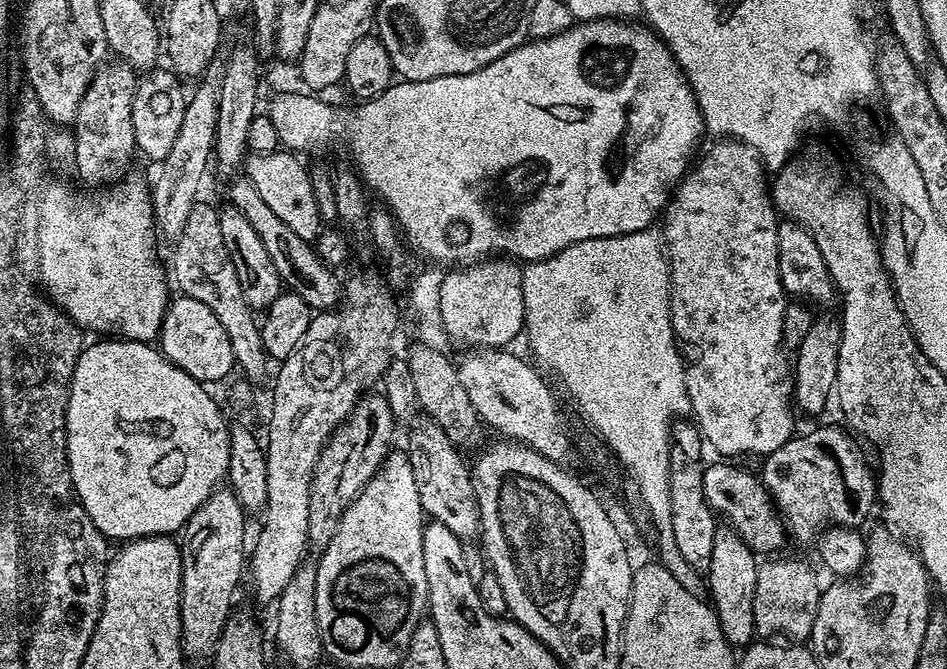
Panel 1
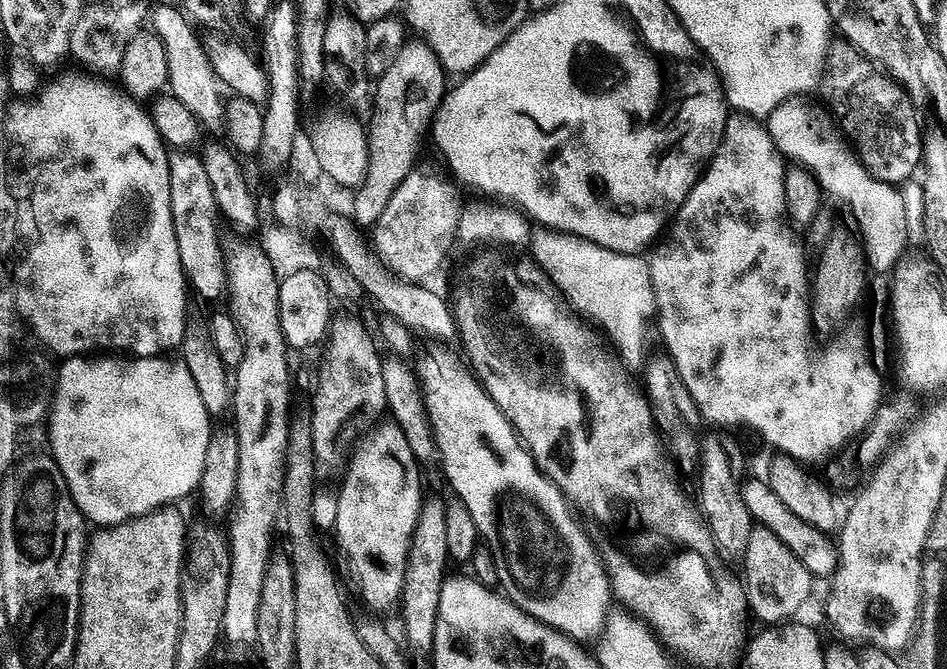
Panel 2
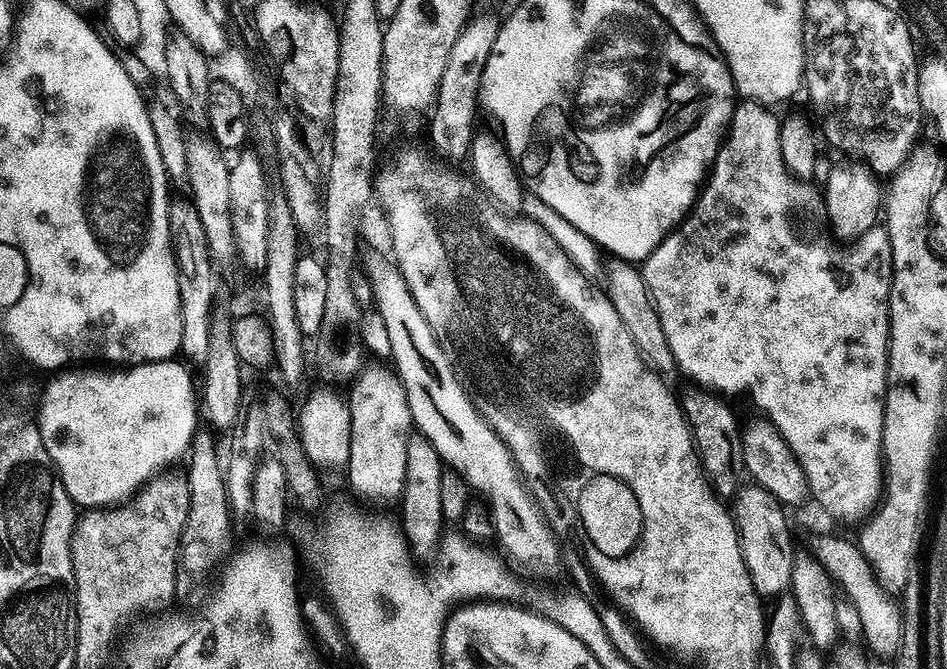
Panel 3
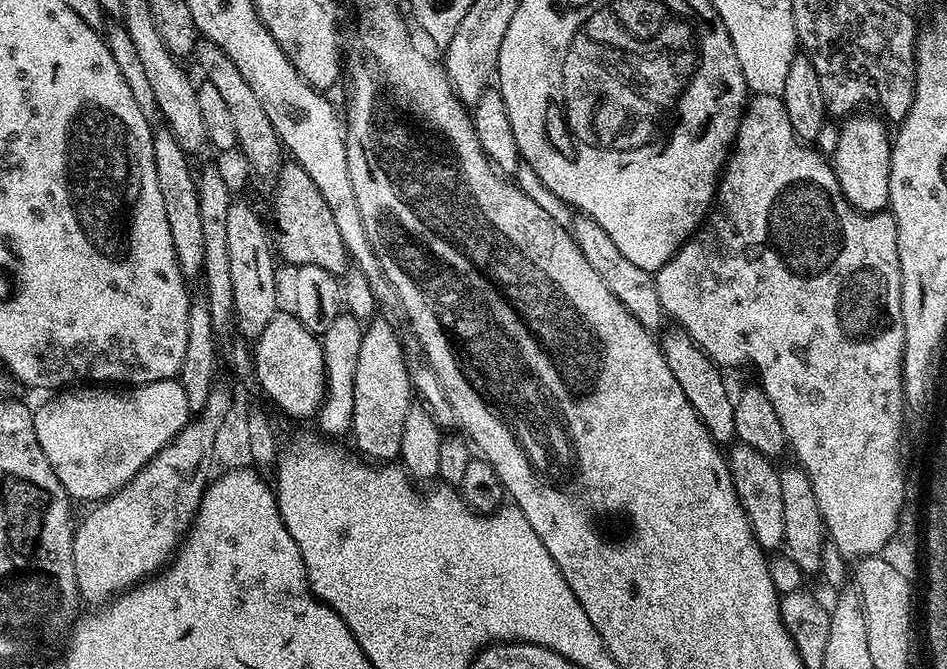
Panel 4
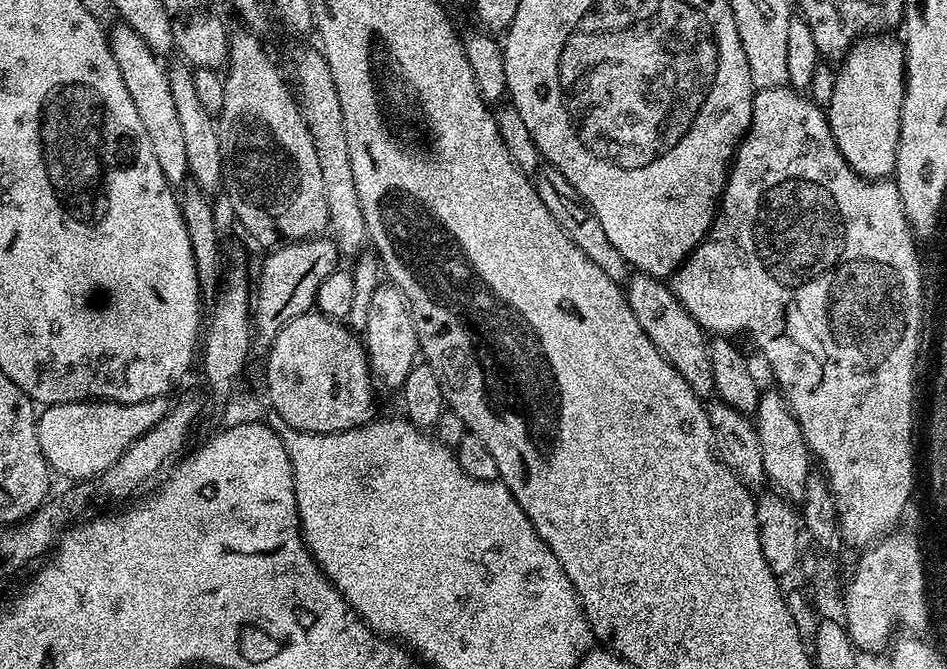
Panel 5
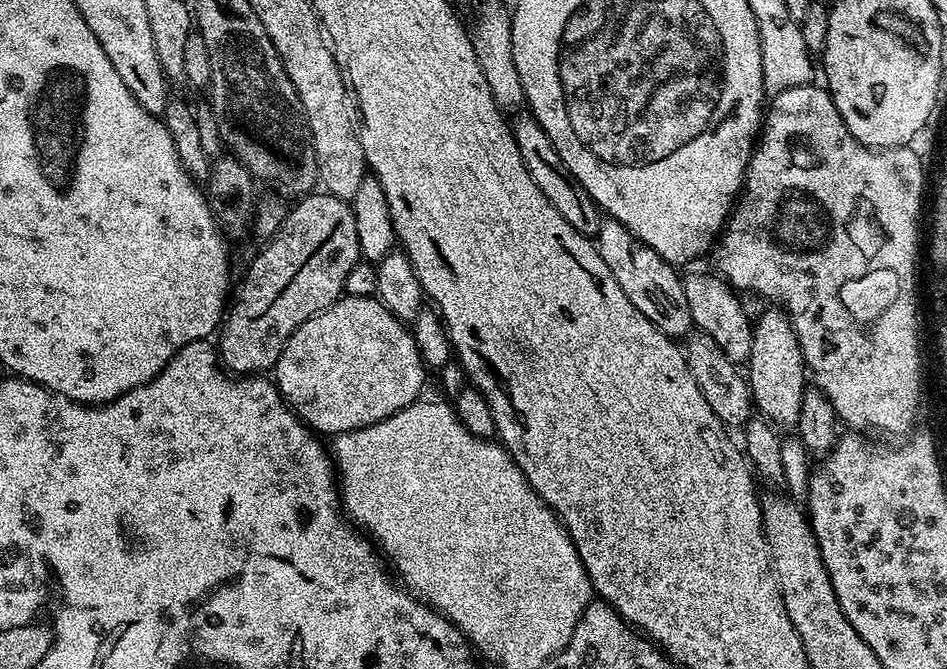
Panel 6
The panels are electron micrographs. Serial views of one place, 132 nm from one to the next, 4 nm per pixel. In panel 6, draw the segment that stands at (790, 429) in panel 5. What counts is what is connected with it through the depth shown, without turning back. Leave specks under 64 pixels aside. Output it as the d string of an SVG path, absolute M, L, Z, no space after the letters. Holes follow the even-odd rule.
M770 307L753 323L750 368L746 370L746 377L755 409L771 423L792 428L799 420L803 394L808 387L807 364L791 317L781 307Z

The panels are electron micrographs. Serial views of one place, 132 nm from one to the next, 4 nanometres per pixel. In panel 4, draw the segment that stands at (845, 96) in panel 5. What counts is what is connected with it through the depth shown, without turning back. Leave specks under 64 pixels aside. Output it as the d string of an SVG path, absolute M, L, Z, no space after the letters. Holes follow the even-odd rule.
M853 114L839 125L837 149L830 155L830 160L836 169L842 194L850 206L860 212L871 214L888 208L892 140L887 127L889 125L876 114Z

